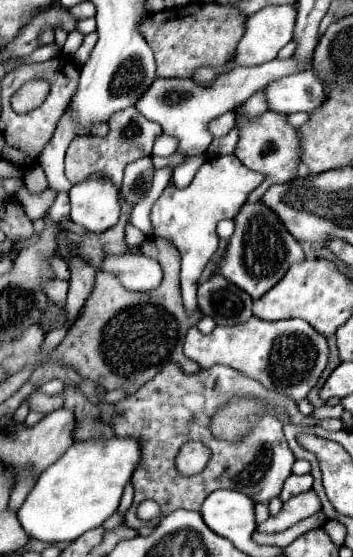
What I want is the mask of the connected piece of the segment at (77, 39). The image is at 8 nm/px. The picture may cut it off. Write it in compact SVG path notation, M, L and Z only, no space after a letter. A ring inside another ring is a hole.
M74 31L70 33L67 37L66 43L62 49L63 54L73 56L75 52L79 49L82 45L84 36L82 33L78 31Z

